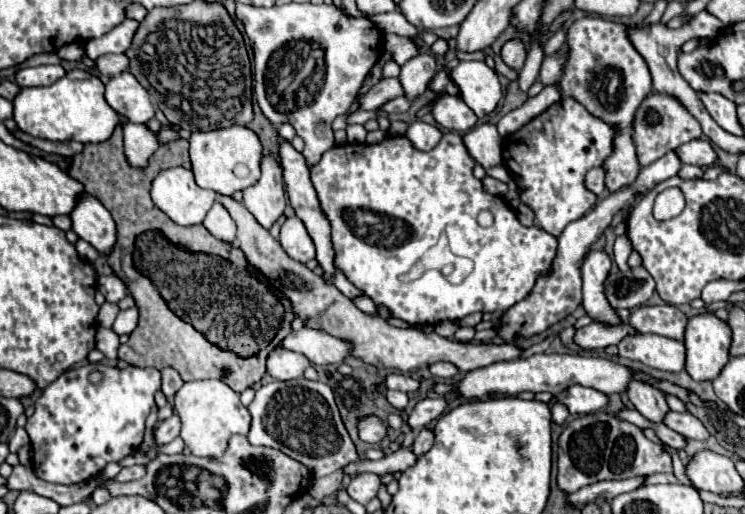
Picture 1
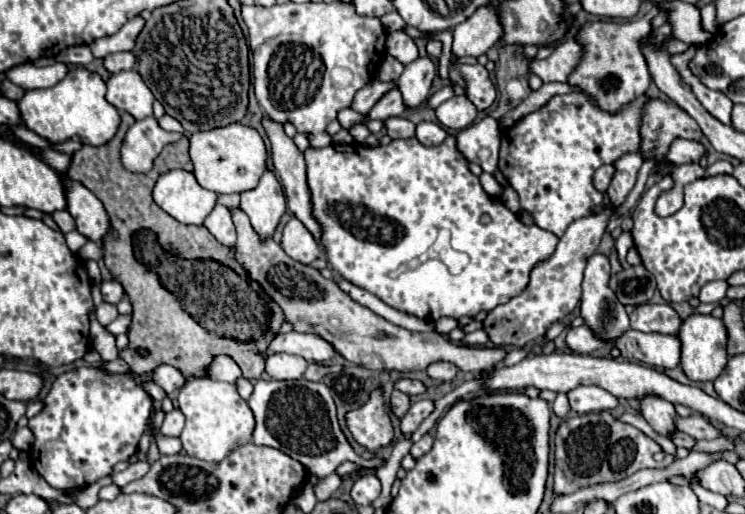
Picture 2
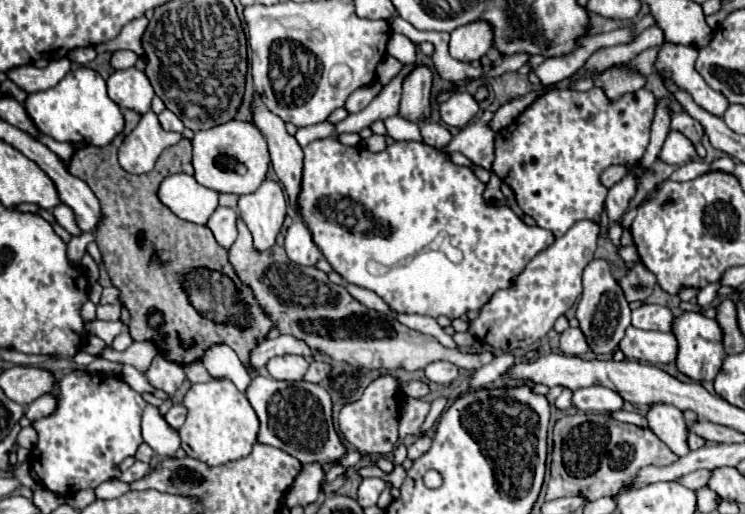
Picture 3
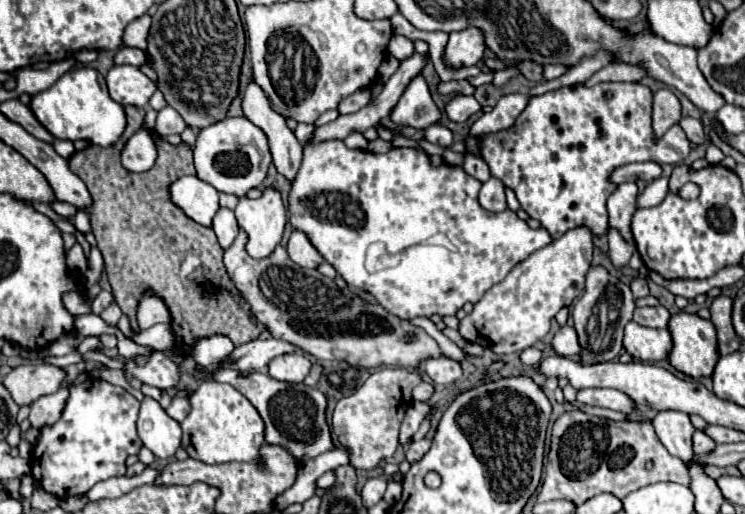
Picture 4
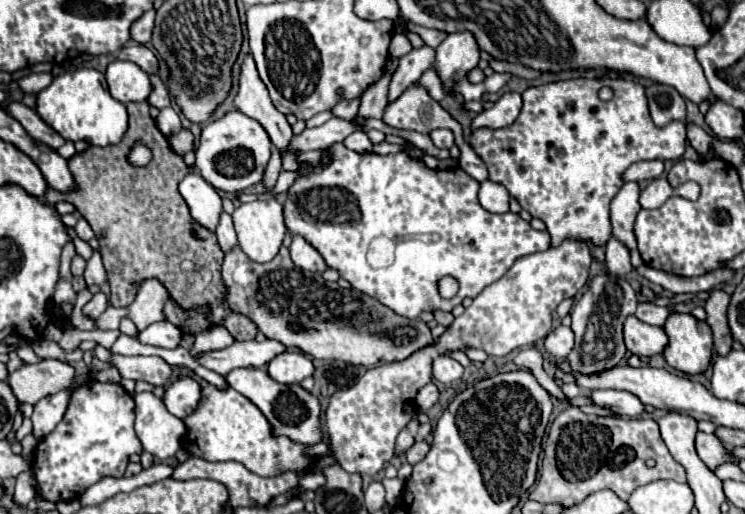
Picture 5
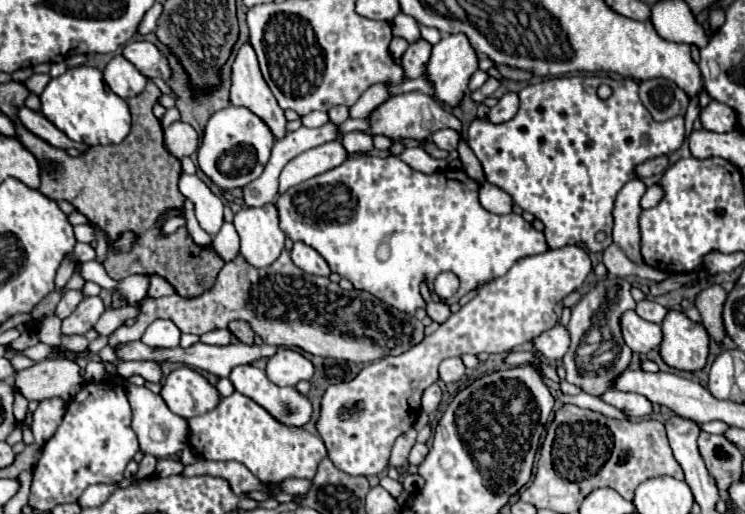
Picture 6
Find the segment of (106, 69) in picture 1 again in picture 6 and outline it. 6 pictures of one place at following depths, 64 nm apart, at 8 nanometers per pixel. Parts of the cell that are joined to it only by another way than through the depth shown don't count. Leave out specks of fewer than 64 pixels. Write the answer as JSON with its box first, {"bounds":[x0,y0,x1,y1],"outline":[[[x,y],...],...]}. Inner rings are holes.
{"bounds":[122,40,172,80],"outline":[[[146,40],[130,42],[122,48],[122,54],[138,68],[140,74],[144,74],[150,80],[156,80],[156,78],[170,80],[172,78],[168,58],[164,52],[160,52],[160,48],[154,42],[146,42]]]}

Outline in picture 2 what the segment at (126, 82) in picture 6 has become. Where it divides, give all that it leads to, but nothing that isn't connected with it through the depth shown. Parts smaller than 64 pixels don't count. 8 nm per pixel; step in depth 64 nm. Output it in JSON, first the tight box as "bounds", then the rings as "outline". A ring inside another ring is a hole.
{"bounds":[106,70,154,120],"outline":[[[136,70],[112,74],[108,84],[106,100],[114,104],[118,110],[130,112],[136,120],[152,116],[152,102],[154,94],[144,84],[142,76]]]}

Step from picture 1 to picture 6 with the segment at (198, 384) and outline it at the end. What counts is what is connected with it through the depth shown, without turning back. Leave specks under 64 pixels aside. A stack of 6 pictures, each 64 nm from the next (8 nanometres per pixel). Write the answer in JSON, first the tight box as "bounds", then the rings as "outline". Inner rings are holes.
{"bounds":[188,392,326,482],"outline":[[[240,392],[222,398],[218,408],[214,408],[212,412],[206,412],[204,416],[194,416],[192,420],[188,420],[188,426],[190,446],[194,444],[196,454],[202,454],[206,460],[242,462],[262,482],[280,482],[284,478],[312,480],[318,464],[326,458],[324,442],[316,434],[278,422],[262,406],[258,406],[254,400]]]}

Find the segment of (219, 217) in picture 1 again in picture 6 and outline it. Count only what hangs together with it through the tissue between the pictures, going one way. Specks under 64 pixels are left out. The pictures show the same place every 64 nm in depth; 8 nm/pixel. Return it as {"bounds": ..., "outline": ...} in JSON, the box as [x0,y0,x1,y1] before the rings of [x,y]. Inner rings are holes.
{"bounds":[210,224,240,262],"outline":[[[224,224],[220,228],[220,232],[212,238],[212,244],[210,248],[224,260],[224,262],[230,262],[238,256],[240,252],[240,240],[238,240],[238,232],[234,228],[234,224]]]}

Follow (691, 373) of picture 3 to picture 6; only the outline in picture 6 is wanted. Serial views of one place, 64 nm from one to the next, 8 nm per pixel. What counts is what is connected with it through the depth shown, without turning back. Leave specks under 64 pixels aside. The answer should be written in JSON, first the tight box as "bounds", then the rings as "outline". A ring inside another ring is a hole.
{"bounds":[662,310,708,372],"outline":[[[670,310],[662,320],[662,360],[678,370],[696,372],[708,360],[708,332],[702,324],[692,322],[684,312]]]}

